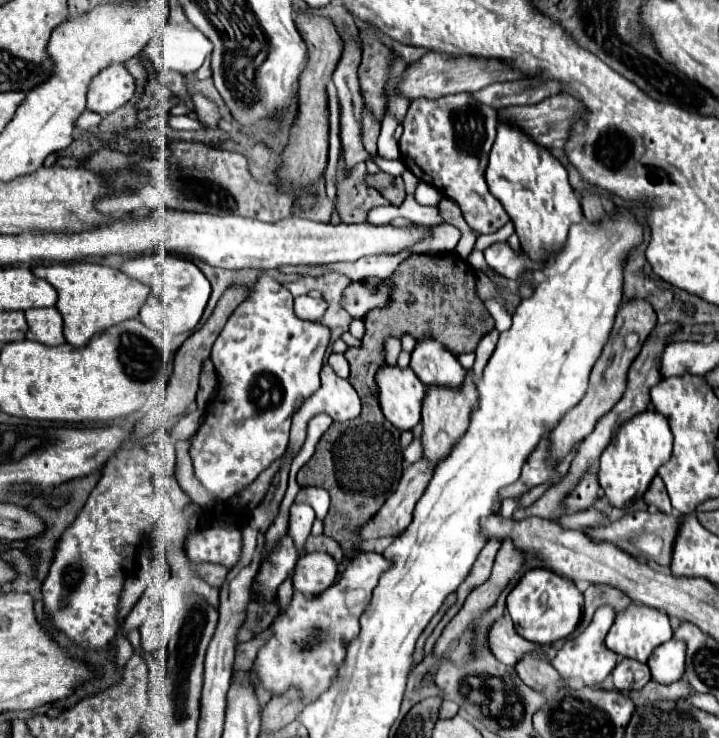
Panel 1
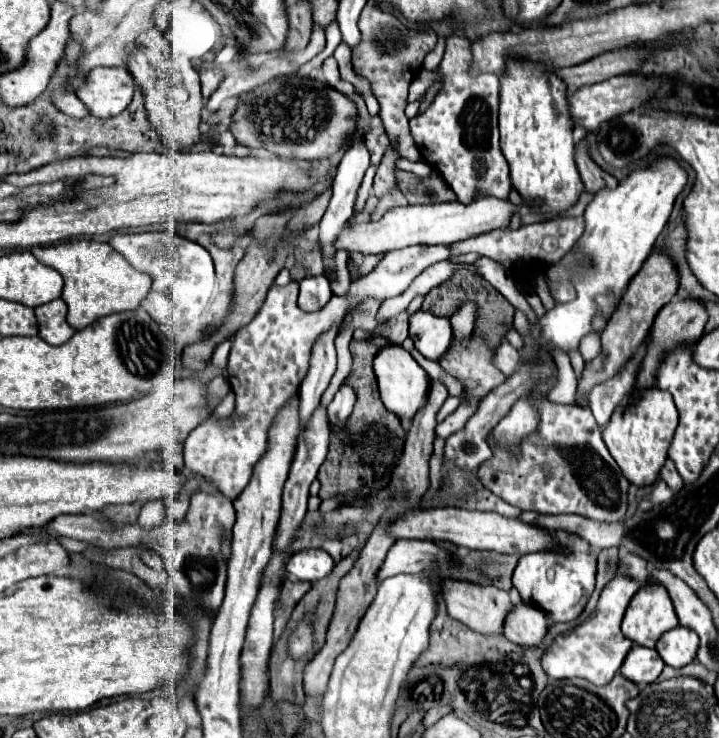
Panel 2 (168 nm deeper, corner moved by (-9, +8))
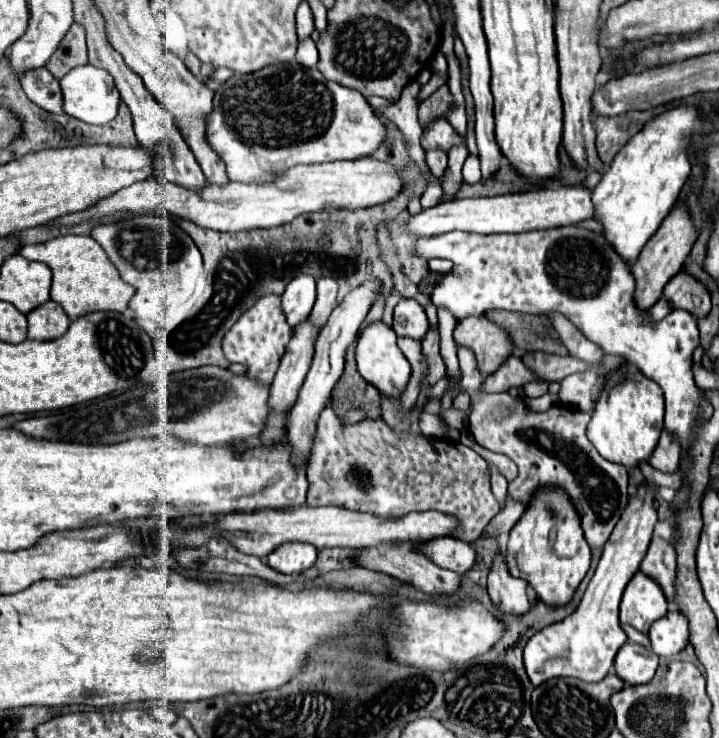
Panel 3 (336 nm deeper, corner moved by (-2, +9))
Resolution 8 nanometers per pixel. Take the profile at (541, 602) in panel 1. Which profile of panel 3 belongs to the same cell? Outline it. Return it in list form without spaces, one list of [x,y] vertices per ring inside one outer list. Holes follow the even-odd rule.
[[[558,489],[538,493],[534,505],[526,507],[522,521],[510,531],[506,557],[510,573],[526,579],[546,605],[566,605],[590,567],[590,547],[584,539],[578,511],[570,505],[570,497],[558,493]]]

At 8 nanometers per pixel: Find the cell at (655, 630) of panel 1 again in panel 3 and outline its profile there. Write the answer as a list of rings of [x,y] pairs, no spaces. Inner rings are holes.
[[[642,571],[630,579],[620,603],[620,621],[648,633],[650,625],[666,615],[666,597],[656,581],[650,581]]]

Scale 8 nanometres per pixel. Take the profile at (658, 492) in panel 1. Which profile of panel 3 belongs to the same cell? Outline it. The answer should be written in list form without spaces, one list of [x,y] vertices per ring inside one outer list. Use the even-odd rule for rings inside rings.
[[[664,429],[648,463],[660,471],[674,473],[680,463],[680,451],[682,451],[682,447],[678,445],[678,437],[670,437],[670,433],[666,433],[666,429]]]

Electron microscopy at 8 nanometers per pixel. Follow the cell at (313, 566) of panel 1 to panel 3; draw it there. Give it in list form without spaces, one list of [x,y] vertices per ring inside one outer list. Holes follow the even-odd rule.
[[[308,543],[278,545],[274,553],[268,553],[268,565],[280,573],[302,573],[316,563],[316,547]]]

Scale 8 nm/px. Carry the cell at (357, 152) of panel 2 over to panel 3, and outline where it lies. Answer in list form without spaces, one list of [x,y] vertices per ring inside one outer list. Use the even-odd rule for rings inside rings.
[[[320,277],[318,279],[318,297],[314,303],[314,309],[310,313],[312,325],[322,329],[336,305],[336,293],[338,293],[338,283],[330,277]]]

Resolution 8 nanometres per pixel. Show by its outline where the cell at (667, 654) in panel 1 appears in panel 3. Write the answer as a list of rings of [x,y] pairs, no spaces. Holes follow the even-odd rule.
[[[668,611],[662,619],[658,619],[650,627],[648,637],[650,637],[654,653],[664,655],[664,657],[672,657],[688,645],[688,639],[690,639],[688,621],[682,613]]]

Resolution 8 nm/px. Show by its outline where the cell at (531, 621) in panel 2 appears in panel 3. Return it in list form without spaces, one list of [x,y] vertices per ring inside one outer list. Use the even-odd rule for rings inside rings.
[[[502,551],[494,555],[494,563],[488,573],[488,593],[494,605],[504,613],[526,613],[530,609],[530,601],[526,597],[526,581],[510,575],[506,555]]]

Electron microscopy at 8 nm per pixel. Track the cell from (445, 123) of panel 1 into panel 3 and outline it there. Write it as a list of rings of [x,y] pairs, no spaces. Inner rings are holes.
[[[438,119],[436,123],[432,123],[424,135],[422,135],[422,147],[428,151],[428,149],[444,149],[448,151],[452,145],[460,143],[460,135],[452,129],[452,125],[446,121],[446,119]]]

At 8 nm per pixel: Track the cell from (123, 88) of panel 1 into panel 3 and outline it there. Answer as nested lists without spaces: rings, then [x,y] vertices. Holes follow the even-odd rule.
[[[90,63],[82,67],[74,67],[68,75],[60,79],[60,87],[62,87],[64,113],[78,121],[84,121],[90,125],[104,125],[104,123],[110,123],[118,113],[120,95],[118,95],[118,89],[114,87],[114,79],[104,69],[98,69]]]

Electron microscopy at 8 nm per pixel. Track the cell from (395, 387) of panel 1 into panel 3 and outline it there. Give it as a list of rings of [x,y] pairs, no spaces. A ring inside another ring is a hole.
[[[382,321],[370,323],[360,329],[356,341],[356,365],[358,365],[358,373],[388,397],[398,397],[410,379],[410,363],[396,345],[396,333],[390,325]]]

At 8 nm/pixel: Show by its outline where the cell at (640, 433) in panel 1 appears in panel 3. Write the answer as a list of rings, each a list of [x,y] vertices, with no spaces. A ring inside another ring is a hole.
[[[632,369],[624,381],[608,381],[604,385],[588,425],[588,439],[604,459],[624,467],[636,467],[640,461],[648,461],[654,451],[662,433],[662,421],[662,389],[648,377],[640,375],[638,369]]]

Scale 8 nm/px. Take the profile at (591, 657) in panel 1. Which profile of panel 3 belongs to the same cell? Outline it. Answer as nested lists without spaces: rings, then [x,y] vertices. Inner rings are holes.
[[[650,481],[638,485],[636,495],[630,497],[620,521],[616,523],[608,543],[604,545],[594,577],[590,579],[576,611],[570,615],[574,629],[570,633],[568,653],[556,659],[544,661],[544,653],[548,651],[542,649],[542,631],[528,639],[524,647],[524,667],[534,687],[554,677],[576,677],[586,683],[596,683],[596,681],[602,681],[602,677],[606,677],[608,671],[612,669],[618,649],[626,643],[626,633],[622,631],[620,621],[618,621],[618,605],[620,605],[620,599],[628,581],[640,569],[640,561],[644,559],[650,539],[652,539],[654,523],[658,521],[656,509],[654,509],[654,497],[656,497],[656,485]]]

